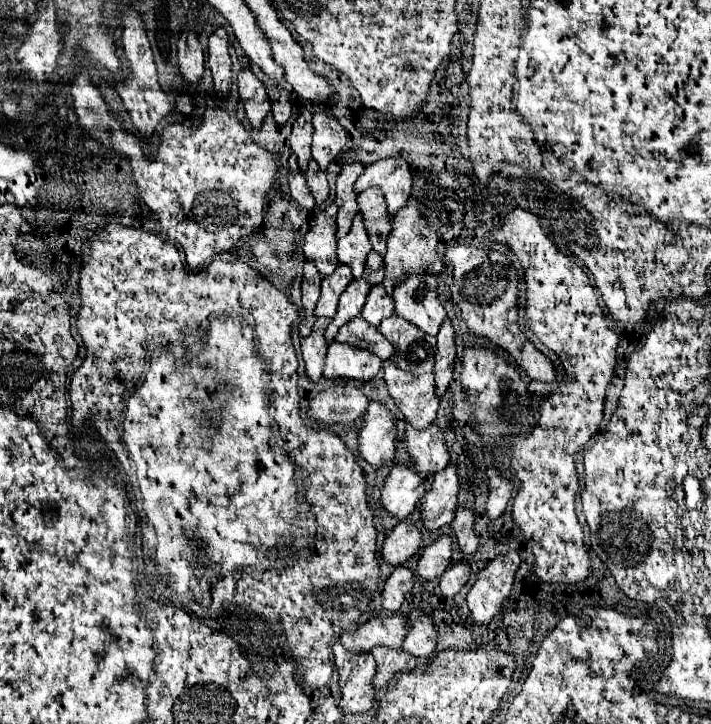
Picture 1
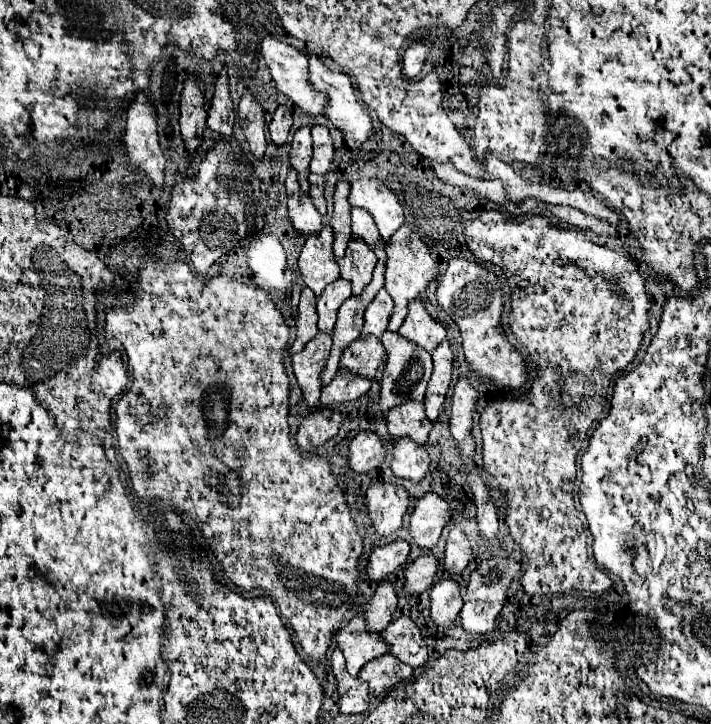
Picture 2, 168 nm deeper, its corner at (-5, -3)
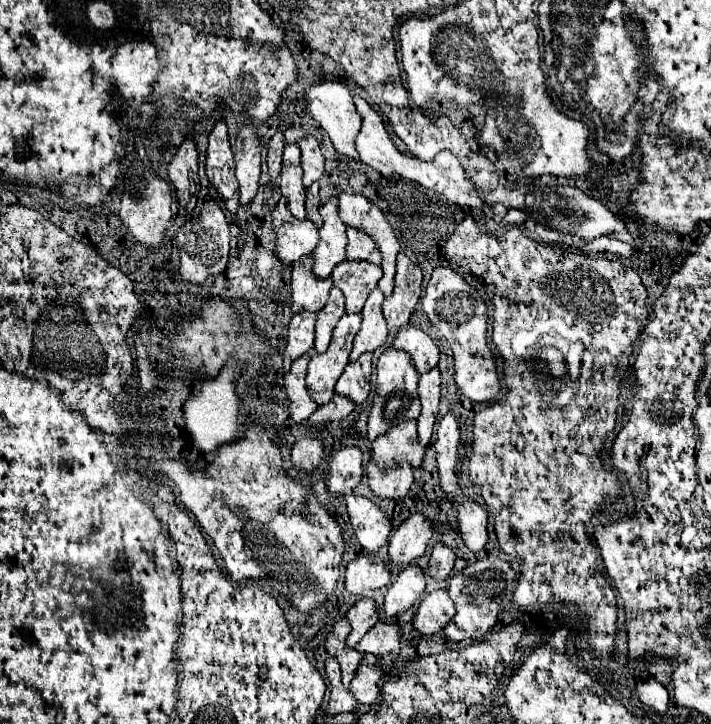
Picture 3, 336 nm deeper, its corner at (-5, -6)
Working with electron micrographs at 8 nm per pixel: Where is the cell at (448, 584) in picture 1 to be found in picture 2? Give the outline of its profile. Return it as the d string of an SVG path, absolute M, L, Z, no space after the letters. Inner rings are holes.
M441 580L431 588L431 616L437 624L453 624L459 616L463 600L461 586L455 580Z

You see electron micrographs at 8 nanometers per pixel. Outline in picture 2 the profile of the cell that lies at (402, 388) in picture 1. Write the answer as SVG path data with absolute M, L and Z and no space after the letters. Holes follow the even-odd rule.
M407 400L387 412L387 428L393 440L399 436L409 436L417 444L425 444L433 422L425 416L423 402Z

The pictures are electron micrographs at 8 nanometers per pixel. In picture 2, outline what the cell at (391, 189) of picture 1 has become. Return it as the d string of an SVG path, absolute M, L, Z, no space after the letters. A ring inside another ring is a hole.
M361 178L351 184L349 204L365 208L373 214L375 224L381 232L381 238L387 242L391 234L405 222L403 208L399 204L399 198L393 190L389 190L379 180L367 180Z

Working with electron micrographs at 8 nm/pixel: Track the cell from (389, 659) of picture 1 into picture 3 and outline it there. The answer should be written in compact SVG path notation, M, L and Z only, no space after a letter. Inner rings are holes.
M365 655L347 689L361 705L371 705L379 695L381 679L383 671L379 667L379 659L375 659L375 655Z

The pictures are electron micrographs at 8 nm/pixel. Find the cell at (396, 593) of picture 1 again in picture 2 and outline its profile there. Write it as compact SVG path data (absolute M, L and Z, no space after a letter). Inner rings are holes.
M383 580L377 592L373 594L369 610L365 614L369 632L381 632L383 628L387 628L387 624L395 618L395 612L397 612L395 584L389 580Z

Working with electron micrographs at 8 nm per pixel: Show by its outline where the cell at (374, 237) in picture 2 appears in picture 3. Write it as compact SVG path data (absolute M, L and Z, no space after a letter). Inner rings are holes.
M347 227L347 239L347 261L369 261L373 265L381 263L379 249L371 243L371 239L367 239L367 235Z

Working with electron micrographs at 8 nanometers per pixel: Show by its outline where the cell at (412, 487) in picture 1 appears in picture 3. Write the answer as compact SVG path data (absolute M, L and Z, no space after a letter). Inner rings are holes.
M347 493L345 503L359 545L365 551L375 553L381 545L387 543L387 537L391 533L391 521L375 503L361 495Z

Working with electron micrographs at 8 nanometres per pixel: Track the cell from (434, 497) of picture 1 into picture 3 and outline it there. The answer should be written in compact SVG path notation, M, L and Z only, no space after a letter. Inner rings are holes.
M415 513L407 521L403 521L393 537L389 539L389 561L397 565L407 565L419 559L425 553L429 539L433 537L433 525L425 515Z

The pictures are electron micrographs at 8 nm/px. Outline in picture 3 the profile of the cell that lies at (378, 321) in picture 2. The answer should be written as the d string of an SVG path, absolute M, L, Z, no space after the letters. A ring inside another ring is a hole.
M373 289L363 305L361 317L361 331L357 333L355 341L353 341L353 351L349 355L349 361L357 361L359 355L367 353L367 351L375 351L381 345L385 345L387 341L387 323L383 319L381 313L381 303L383 303L385 295L379 289Z

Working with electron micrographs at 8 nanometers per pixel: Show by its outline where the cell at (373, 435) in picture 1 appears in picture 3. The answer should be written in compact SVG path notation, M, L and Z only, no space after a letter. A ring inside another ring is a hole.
M345 447L331 459L325 485L331 493L353 491L363 477L363 453L357 447Z

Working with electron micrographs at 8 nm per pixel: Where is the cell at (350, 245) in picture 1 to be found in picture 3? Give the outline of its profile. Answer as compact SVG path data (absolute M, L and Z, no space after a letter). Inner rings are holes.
M339 263L333 273L333 285L345 295L347 313L359 313L363 309L363 299L369 291L377 287L381 267L371 263Z

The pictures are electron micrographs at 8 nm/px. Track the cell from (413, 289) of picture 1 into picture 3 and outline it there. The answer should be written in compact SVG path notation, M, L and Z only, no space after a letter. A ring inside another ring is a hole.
M403 327L397 333L397 337L393 341L393 347L403 349L411 355L411 361L413 361L419 375L431 371L439 361L437 345L419 327Z

